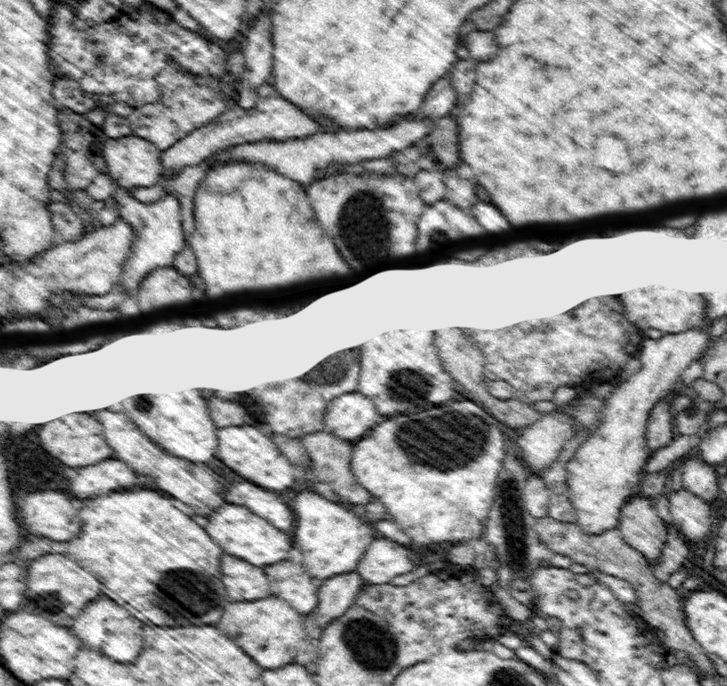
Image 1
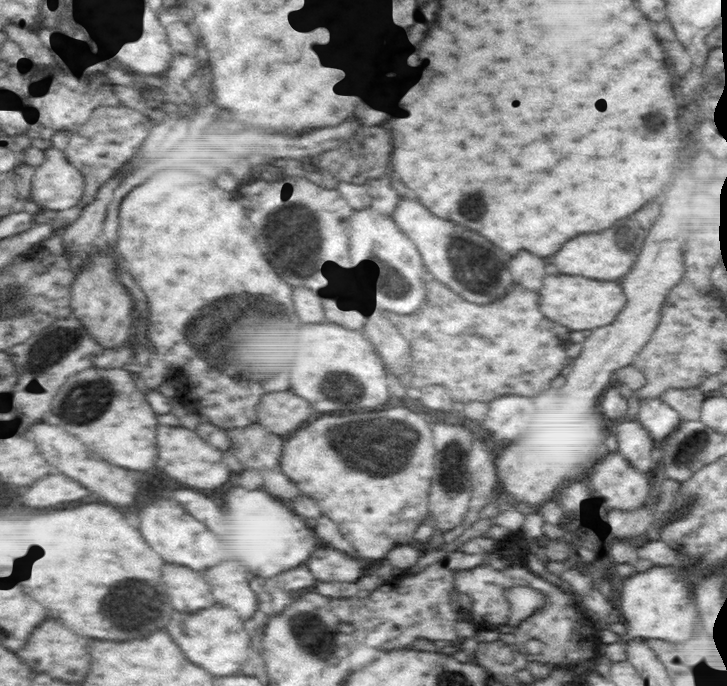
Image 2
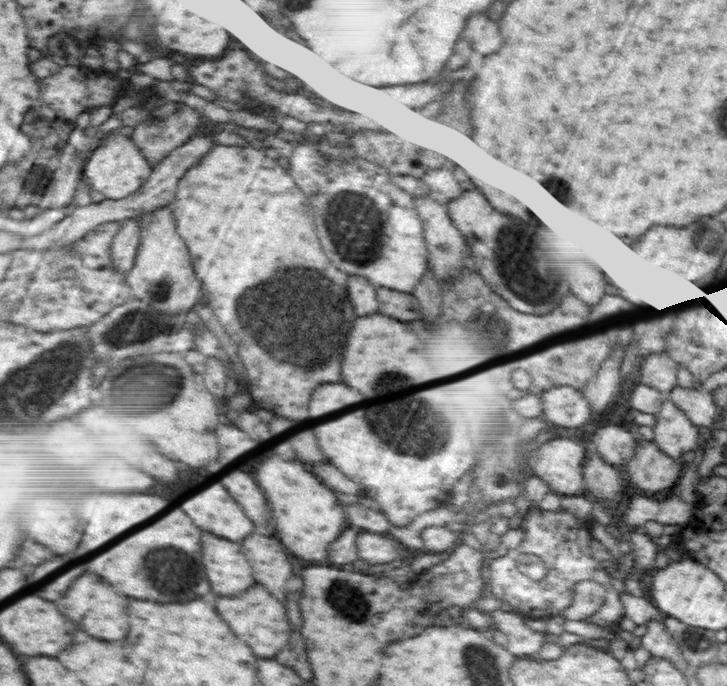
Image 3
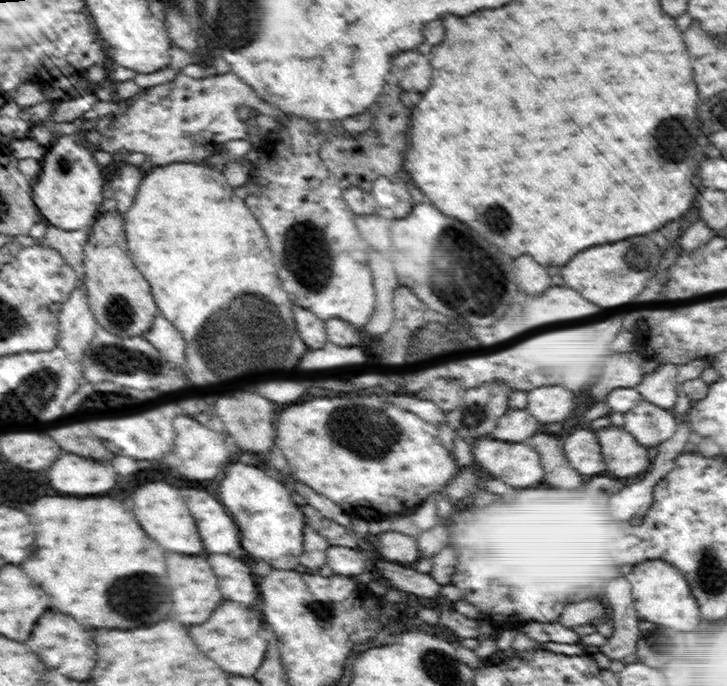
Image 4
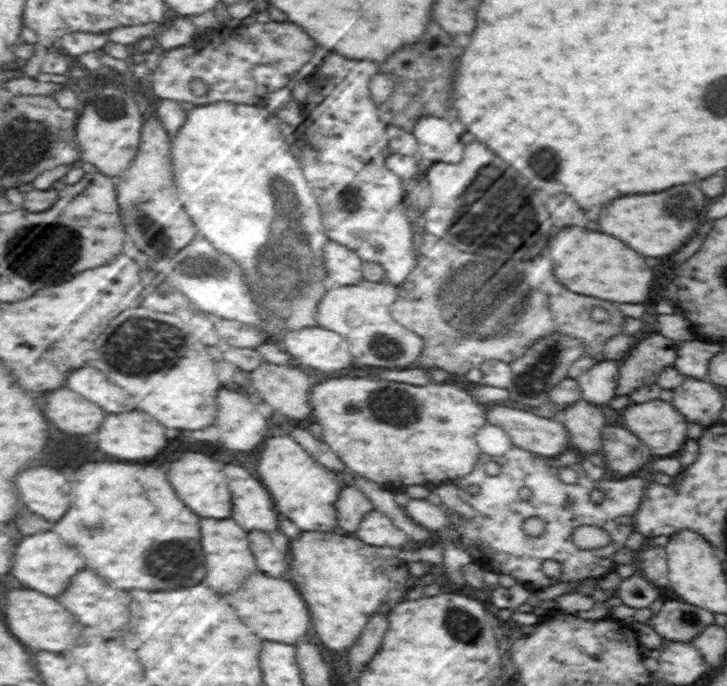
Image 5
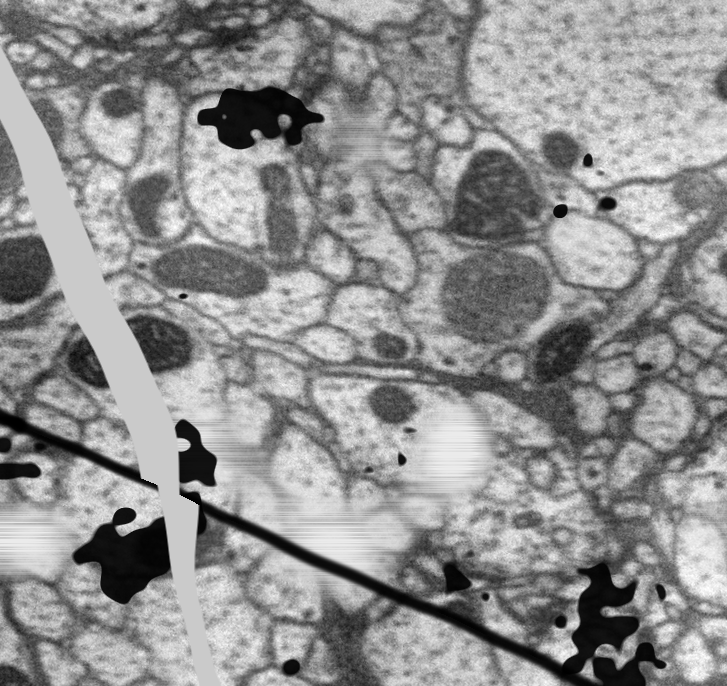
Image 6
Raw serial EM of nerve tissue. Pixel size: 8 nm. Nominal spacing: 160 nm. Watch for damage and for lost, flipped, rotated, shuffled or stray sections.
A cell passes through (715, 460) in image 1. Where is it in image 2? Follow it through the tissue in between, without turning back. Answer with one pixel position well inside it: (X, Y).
(660, 420)

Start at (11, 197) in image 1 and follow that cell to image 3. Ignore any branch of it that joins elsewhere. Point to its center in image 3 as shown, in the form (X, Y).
(0, 91)

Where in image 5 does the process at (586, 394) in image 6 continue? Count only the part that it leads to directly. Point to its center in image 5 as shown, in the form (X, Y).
(584, 423)

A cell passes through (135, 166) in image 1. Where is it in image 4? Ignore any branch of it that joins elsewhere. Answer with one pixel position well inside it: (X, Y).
(69, 191)

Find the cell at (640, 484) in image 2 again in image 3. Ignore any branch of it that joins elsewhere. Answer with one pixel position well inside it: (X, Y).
(653, 472)

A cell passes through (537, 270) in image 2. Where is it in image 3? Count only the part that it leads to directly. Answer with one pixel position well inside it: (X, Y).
(588, 282)

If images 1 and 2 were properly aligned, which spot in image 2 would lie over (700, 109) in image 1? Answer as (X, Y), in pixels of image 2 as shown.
(630, 119)

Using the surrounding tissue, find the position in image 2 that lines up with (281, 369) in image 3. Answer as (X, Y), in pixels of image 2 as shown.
(222, 367)

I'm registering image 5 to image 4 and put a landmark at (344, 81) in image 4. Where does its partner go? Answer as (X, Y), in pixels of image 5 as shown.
(396, 38)

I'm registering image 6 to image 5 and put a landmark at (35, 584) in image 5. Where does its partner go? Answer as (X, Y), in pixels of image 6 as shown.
(35, 579)

